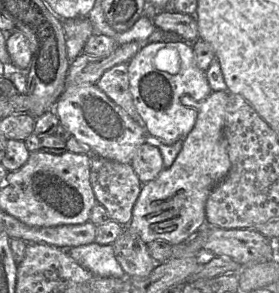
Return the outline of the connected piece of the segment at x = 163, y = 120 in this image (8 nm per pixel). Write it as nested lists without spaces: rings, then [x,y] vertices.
[[[152,42],[127,63],[129,89],[151,140],[172,145],[193,129],[200,104],[212,93],[206,73],[195,62],[192,43]]]

